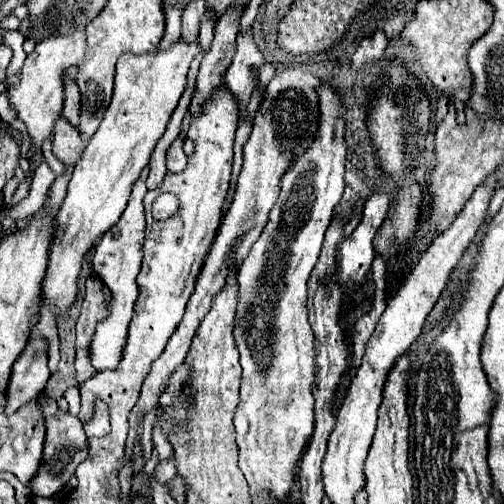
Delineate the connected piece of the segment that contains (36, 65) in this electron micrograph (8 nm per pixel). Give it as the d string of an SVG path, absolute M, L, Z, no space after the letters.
M75 31L75 35L67 35L67 37L51 37L45 39L43 43L37 43L35 51L31 55L27 55L25 65L21 69L19 75L19 83L7 89L9 95L9 103L11 109L17 113L17 119L25 123L27 127L27 135L31 139L31 173L25 175L23 183L17 187L13 199L21 201L29 189L31 189L31 181L33 181L33 169L41 165L43 161L43 143L53 135L53 125L55 125L55 115L61 115L61 107L63 107L63 73L69 67L77 67L83 61L85 55L85 31Z

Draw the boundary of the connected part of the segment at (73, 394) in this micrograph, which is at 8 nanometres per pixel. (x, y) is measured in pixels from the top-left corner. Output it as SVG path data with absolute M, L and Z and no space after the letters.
M71 387L65 392L64 398L69 405L69 413L78 416L80 412L80 394L78 387Z

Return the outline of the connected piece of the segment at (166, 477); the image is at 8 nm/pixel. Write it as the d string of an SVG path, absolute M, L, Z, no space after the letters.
M169 459L167 463L163 463L163 467L157 467L155 475L159 475L159 479L163 479L163 483L175 479L175 463L173 463L173 459Z

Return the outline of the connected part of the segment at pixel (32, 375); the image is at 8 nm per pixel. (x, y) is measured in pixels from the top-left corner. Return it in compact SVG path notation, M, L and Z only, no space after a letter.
M41 337L29 339L27 347L13 365L11 379L5 391L7 415L13 415L21 405L39 397L49 379L47 371L47 343Z

